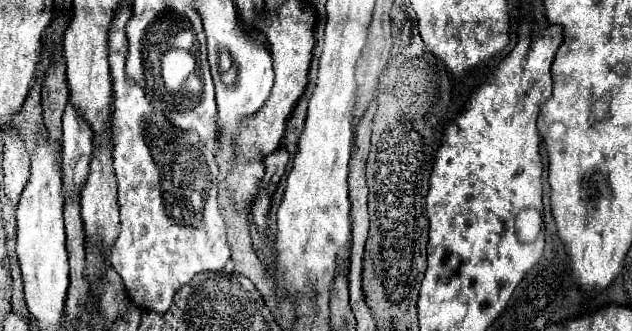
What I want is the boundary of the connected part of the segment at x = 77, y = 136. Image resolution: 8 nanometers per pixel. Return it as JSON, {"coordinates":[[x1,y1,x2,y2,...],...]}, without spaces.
{"coordinates":[[68,103,64,111,64,137,62,137,62,177,64,177,64,201,72,195,80,195,88,177,88,165,92,159,92,129,80,117,80,113]]}

